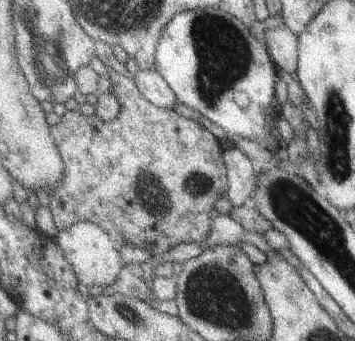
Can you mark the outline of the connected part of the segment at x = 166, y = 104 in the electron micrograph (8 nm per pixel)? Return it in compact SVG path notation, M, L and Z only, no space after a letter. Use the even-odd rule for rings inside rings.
M139 66L137 72L129 76L152 104L160 108L173 109L173 106L177 106L177 102L181 103L176 92L172 90L159 71Z

